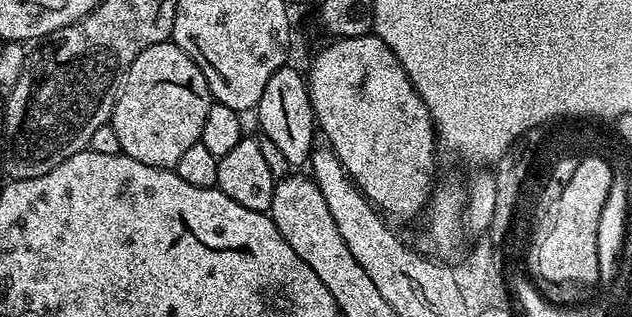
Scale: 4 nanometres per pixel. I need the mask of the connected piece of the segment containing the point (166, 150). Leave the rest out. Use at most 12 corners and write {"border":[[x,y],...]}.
{"border":[[177,44],[131,62],[111,123],[122,153],[176,169],[214,102]]}

